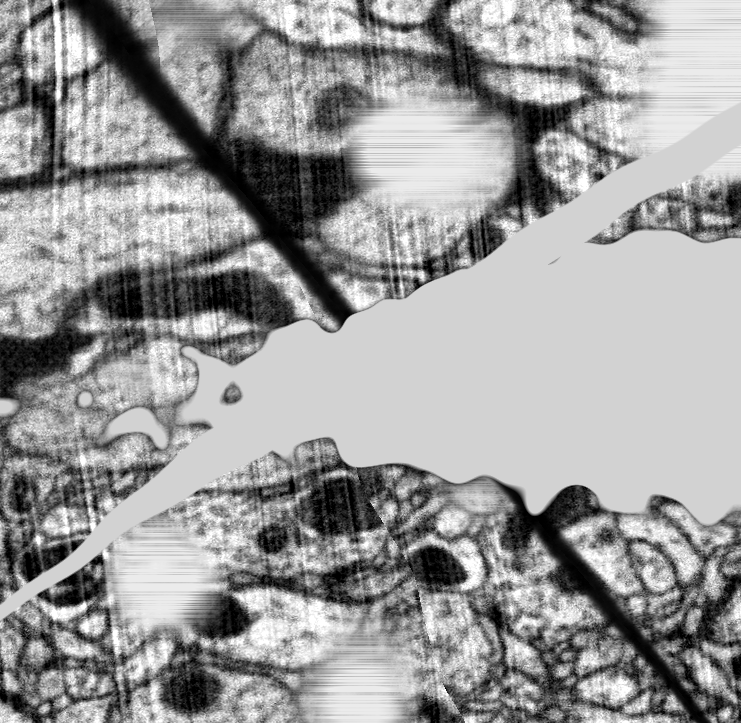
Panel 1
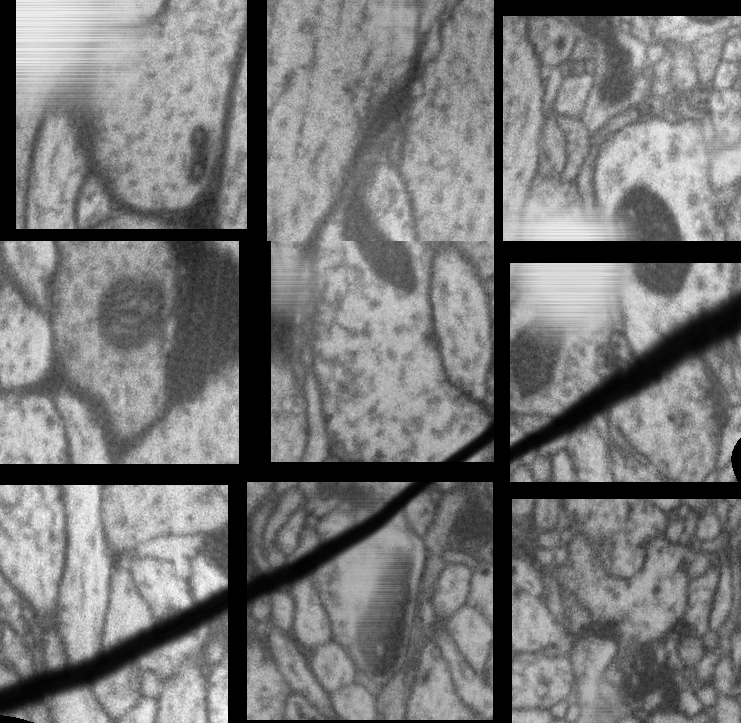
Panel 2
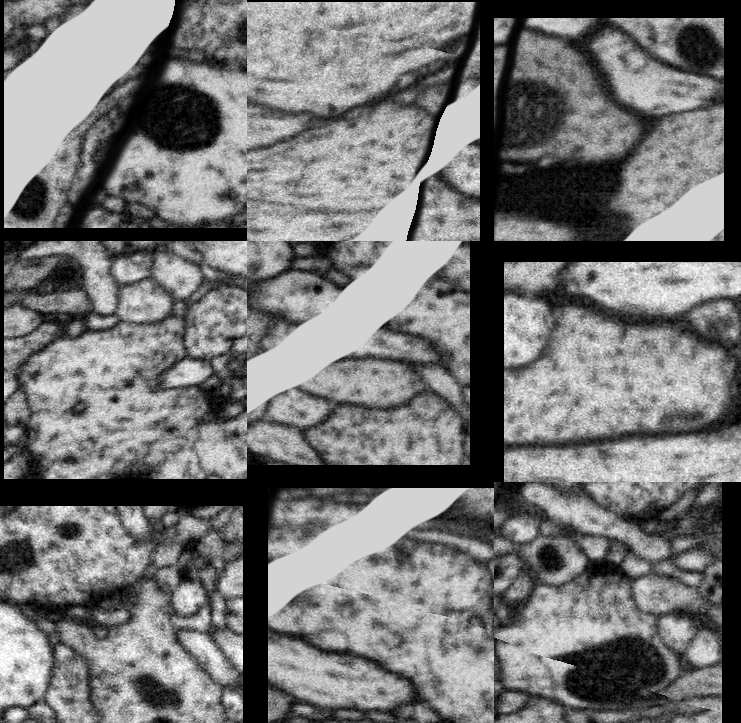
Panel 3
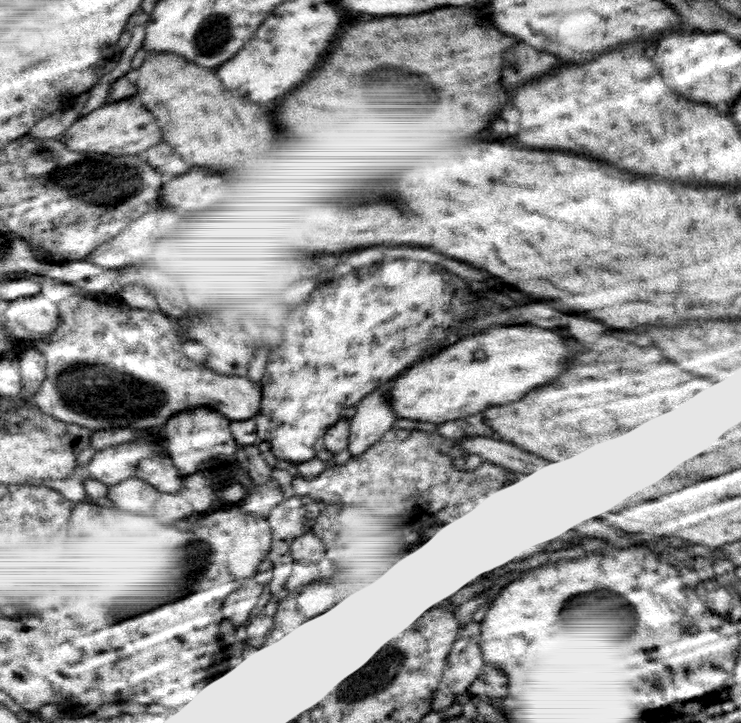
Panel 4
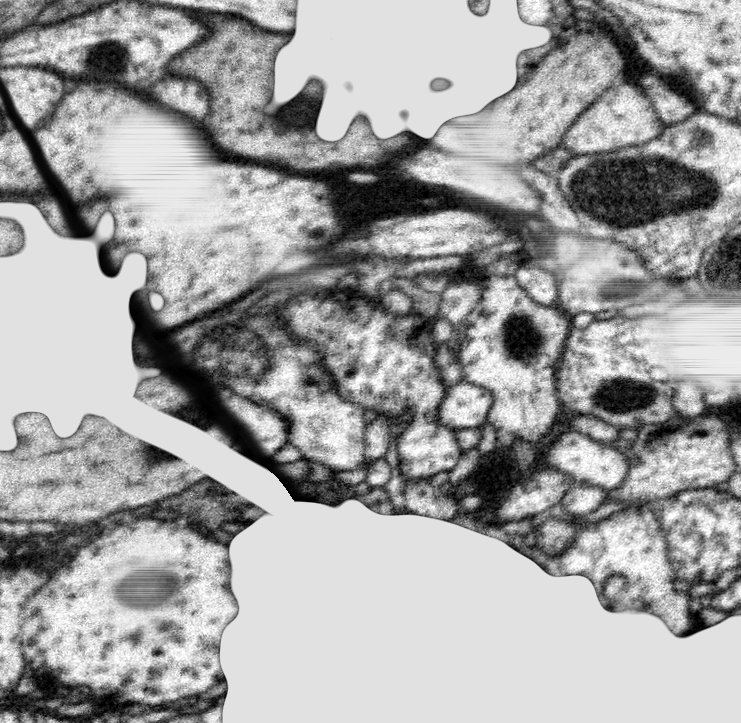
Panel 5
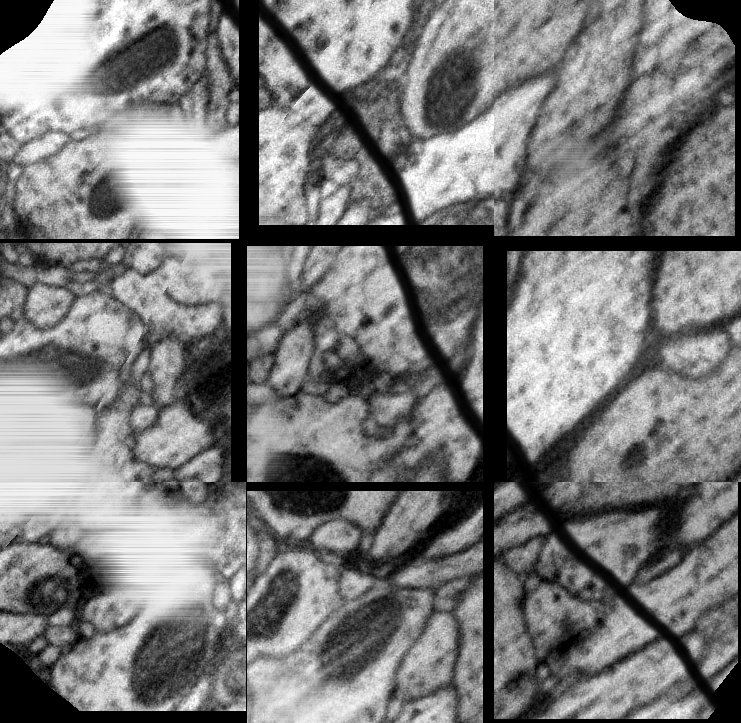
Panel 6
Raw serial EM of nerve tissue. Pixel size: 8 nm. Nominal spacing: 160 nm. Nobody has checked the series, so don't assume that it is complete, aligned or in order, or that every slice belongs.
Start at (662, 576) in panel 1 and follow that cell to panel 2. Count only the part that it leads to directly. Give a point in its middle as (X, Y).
(536, 680)

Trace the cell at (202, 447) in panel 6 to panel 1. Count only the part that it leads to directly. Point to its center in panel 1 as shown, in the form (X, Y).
(637, 523)

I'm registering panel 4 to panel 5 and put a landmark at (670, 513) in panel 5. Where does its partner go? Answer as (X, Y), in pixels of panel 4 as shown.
(58, 507)

